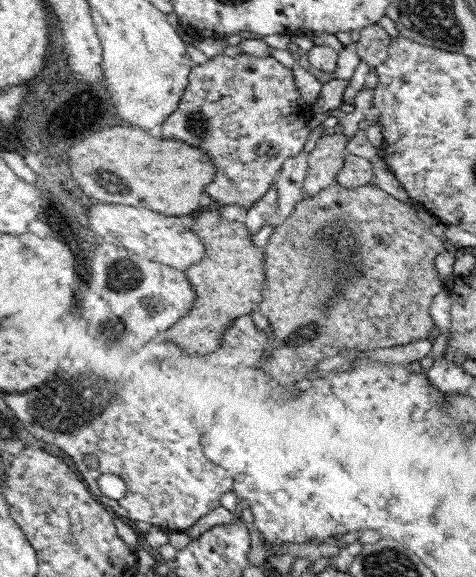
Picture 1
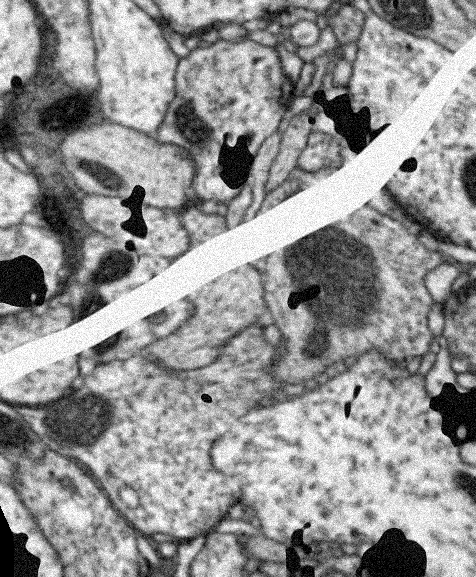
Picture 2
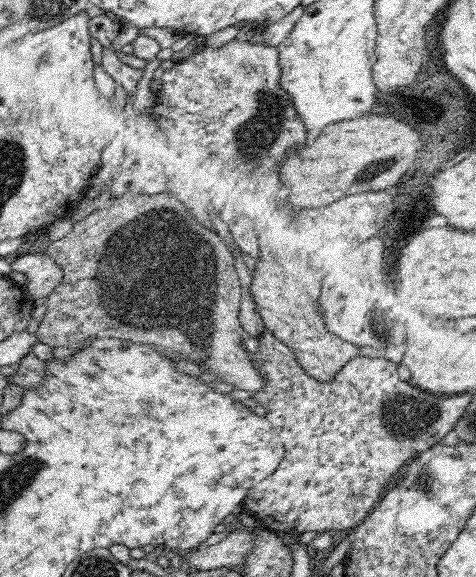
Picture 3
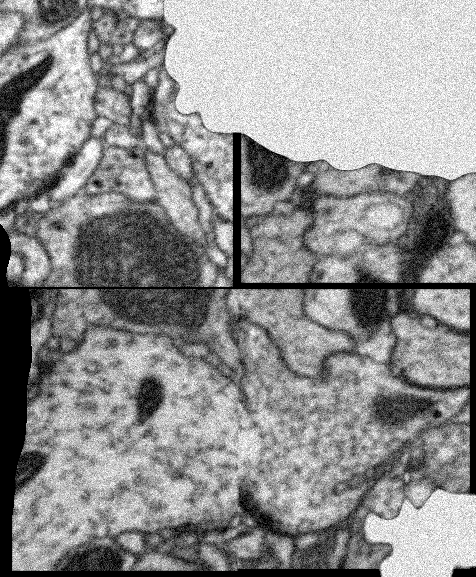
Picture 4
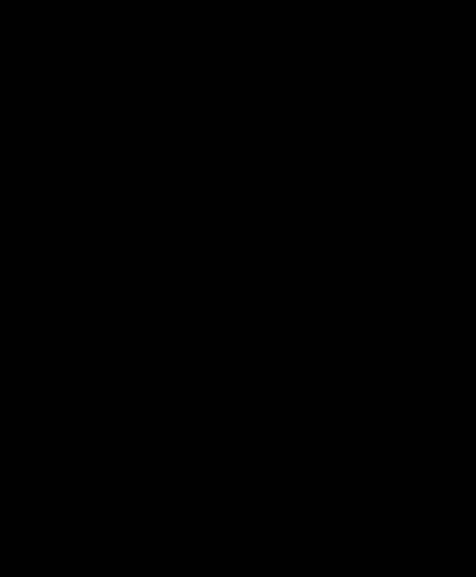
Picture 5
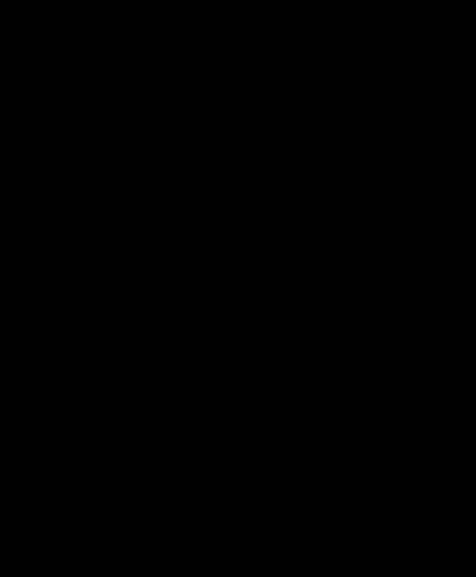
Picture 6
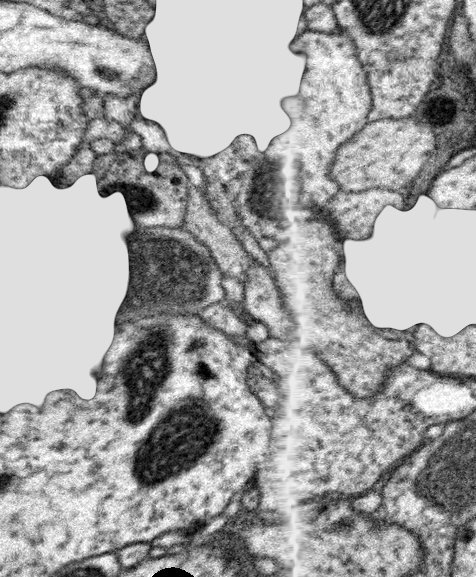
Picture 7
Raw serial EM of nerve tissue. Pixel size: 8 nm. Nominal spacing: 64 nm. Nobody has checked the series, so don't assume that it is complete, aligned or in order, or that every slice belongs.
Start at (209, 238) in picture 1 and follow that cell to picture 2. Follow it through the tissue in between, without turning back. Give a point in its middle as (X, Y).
(227, 295)

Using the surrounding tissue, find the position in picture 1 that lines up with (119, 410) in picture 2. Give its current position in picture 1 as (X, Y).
(109, 395)

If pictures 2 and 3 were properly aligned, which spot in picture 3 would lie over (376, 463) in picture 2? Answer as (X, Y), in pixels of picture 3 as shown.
(112, 460)

